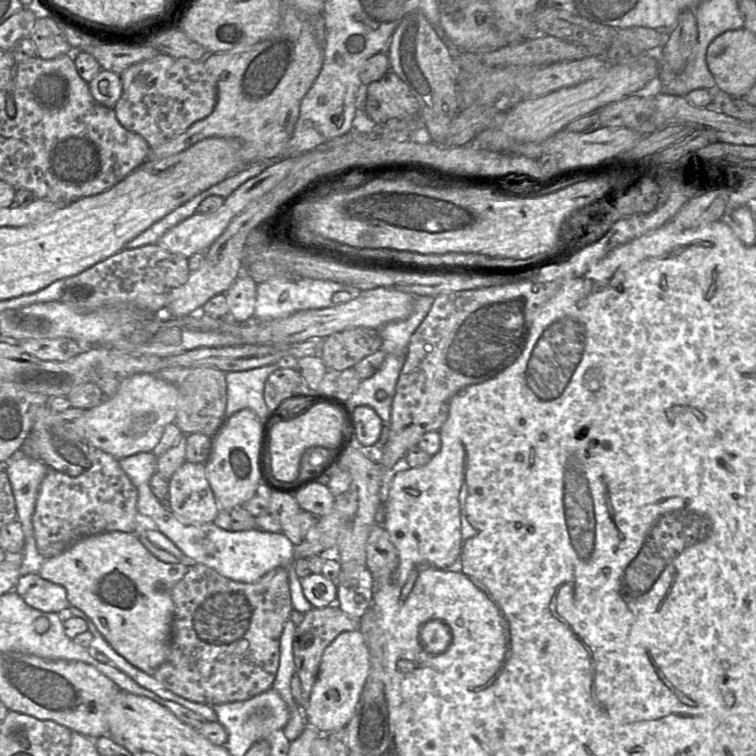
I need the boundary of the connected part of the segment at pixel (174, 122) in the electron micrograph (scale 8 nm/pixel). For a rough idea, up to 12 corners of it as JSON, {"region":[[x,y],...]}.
{"region":[[159,53],[120,76],[113,108],[157,147],[210,115],[203,61]]}

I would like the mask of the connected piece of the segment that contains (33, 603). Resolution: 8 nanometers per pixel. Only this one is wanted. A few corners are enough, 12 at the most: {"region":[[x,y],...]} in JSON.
{"region":[[38,573],[20,576],[14,590],[36,610],[70,607],[66,589]]}

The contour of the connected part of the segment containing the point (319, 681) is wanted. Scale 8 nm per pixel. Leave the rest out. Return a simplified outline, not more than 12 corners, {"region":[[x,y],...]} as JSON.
{"region":[[360,629],[323,653],[307,725],[324,734],[346,727],[369,672]]}

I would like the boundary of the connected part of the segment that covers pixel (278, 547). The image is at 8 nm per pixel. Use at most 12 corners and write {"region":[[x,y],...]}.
{"region":[[156,456],[119,459],[137,510],[196,563],[253,583],[288,570],[293,610],[314,606],[283,533],[183,520],[150,488]]}

